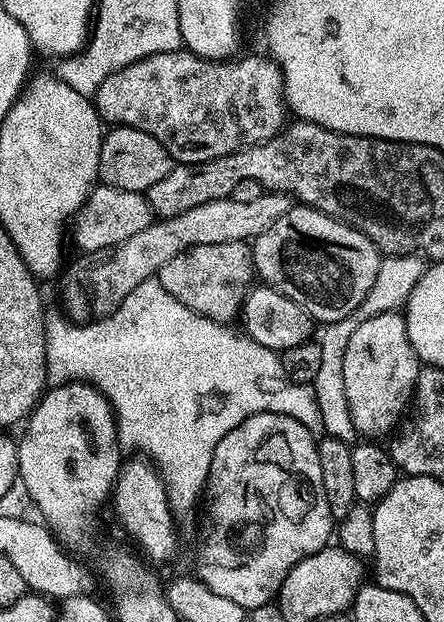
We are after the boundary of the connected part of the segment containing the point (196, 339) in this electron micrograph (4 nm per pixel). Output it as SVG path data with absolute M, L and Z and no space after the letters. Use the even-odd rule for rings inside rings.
M159 279L138 282L121 304L90 324L71 323L56 312L49 311L44 318L47 383L55 386L83 382L97 388L108 399L116 417L116 436L121 449L129 448L132 454L151 461L164 484L173 517L180 518L195 504L197 507L218 442L234 426L246 422L246 418L259 412L273 412L292 416L314 434L324 432L322 410L318 410L318 398L311 384L293 382L272 349L254 342L247 334L235 336L229 327L190 310L190 306L182 306L174 294L162 290Z

